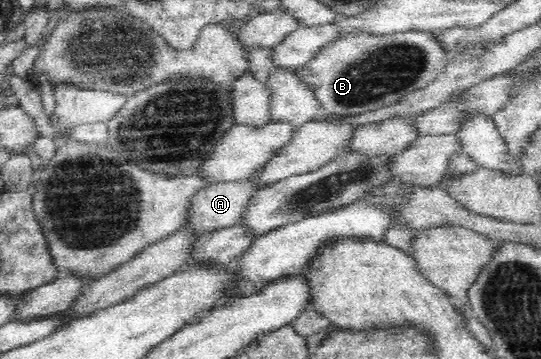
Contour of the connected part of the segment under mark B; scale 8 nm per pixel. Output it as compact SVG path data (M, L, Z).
M432 32L346 34L320 47L320 51L316 51L316 55L312 55L312 59L295 73L316 96L321 114L346 117L388 107L402 95L430 85L445 71L450 58L432 38Z

